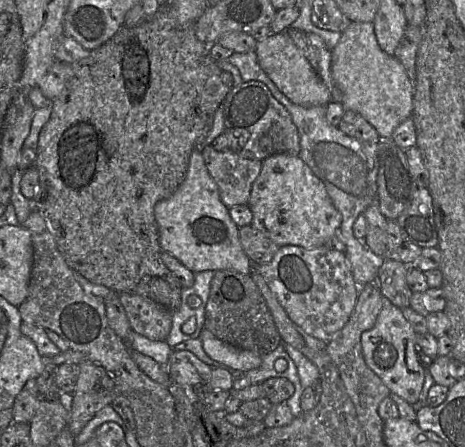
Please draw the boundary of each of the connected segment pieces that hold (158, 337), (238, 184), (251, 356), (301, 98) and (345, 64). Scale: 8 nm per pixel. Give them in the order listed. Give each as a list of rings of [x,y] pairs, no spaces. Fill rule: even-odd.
[[[118,293],[132,330],[154,341],[166,341],[172,327],[172,312],[137,294]]]
[[[212,145],[201,148],[201,154],[209,174],[218,186],[223,204],[228,208],[247,204],[250,198],[252,184],[261,171],[262,161],[240,156],[230,149],[218,151]]]
[[[205,328],[202,329],[198,337],[202,341],[206,354],[216,362],[219,362],[229,369],[248,372],[260,366],[262,358],[259,354],[238,349],[217,339]]]
[[[286,32],[257,41],[254,52],[262,70],[292,103],[307,108],[326,106],[332,102],[329,90]]]
[[[351,22],[341,32],[337,45],[332,50],[331,74],[333,81],[342,94],[340,102],[345,110],[360,114],[378,132],[381,139],[391,139],[394,130],[413,112],[414,83],[408,78],[403,65],[395,56],[385,53],[376,38],[373,22]]]

